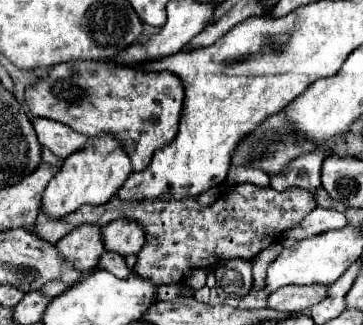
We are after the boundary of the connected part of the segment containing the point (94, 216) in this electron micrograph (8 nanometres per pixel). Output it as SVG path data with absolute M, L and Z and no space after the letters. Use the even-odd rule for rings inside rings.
M238 183L210 207L198 205L196 199L174 199L166 195L144 201L124 201L120 197L112 197L102 207L84 205L72 215L64 215L58 219L50 219L48 215L44 215L44 211L40 211L32 231L40 239L56 245L68 231L78 225L94 223L98 227L104 227L118 217L134 219L146 231L146 243L138 253L134 273L150 279L154 285L174 285L182 283L184 275L190 269L216 267L218 263L222 263L218 259L252 261L262 249L276 243L282 237L282 231L296 227L314 207L316 201L306 191L278 193L272 187L260 189L250 183Z

